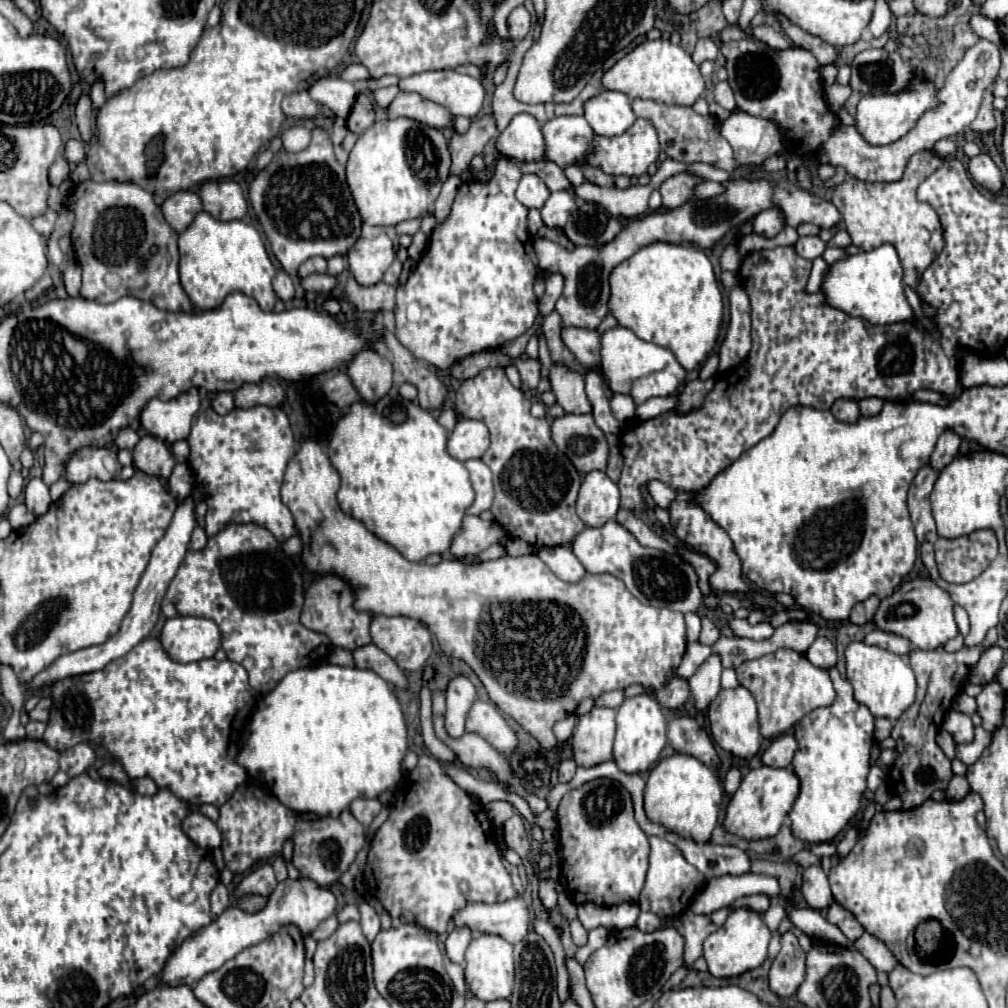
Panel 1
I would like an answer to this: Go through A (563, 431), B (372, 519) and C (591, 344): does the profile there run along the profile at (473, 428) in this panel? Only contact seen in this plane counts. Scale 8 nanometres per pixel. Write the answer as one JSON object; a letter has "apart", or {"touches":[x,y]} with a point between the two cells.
{"A":"apart","B":{"touches":[449,453]},"C":"apart"}

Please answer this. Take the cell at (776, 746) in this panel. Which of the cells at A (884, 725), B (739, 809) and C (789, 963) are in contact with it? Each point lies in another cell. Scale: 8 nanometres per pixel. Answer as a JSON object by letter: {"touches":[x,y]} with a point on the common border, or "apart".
{"A":"apart","B":{"touches":[776,767]},"C":"apart"}

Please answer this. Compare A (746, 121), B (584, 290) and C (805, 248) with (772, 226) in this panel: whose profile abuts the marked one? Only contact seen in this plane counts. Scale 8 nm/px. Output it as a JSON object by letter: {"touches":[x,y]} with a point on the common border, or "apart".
{"A":"apart","B":{"touches":[761,211]},"C":"apart"}

